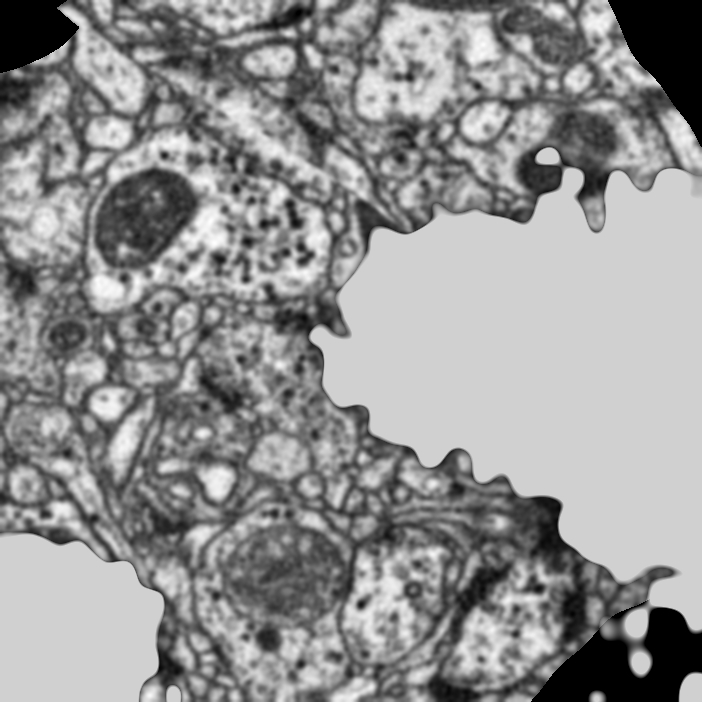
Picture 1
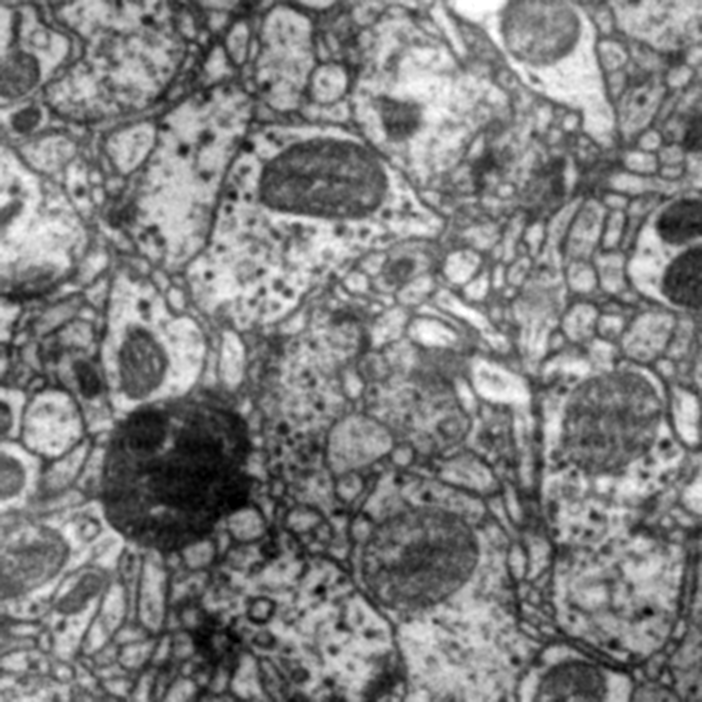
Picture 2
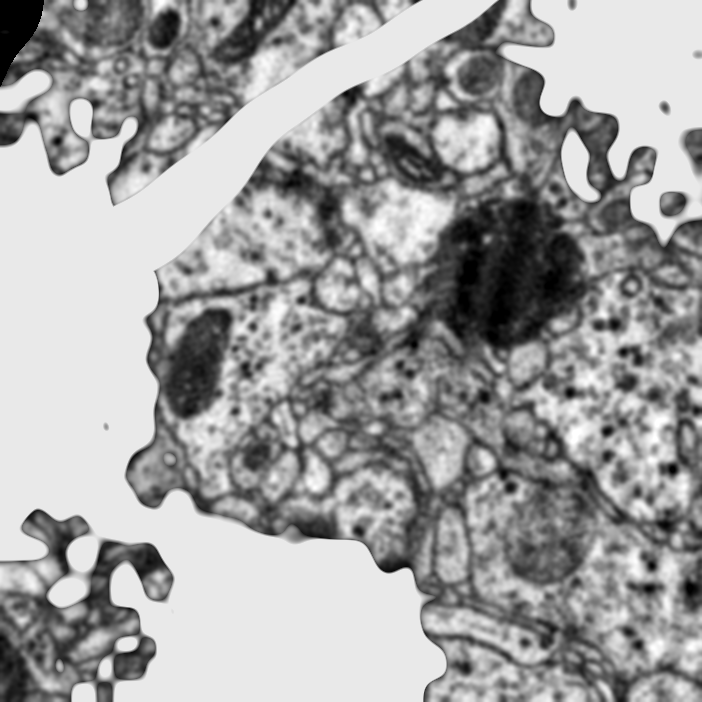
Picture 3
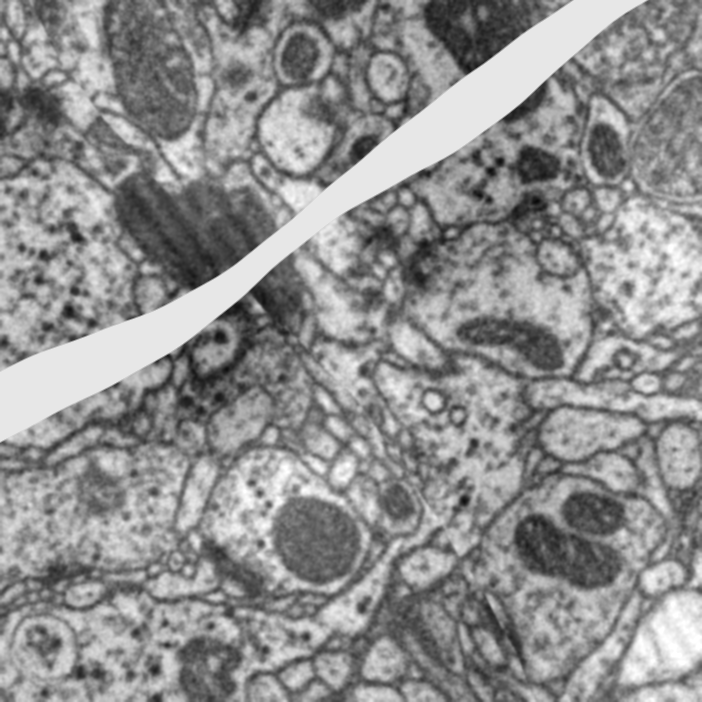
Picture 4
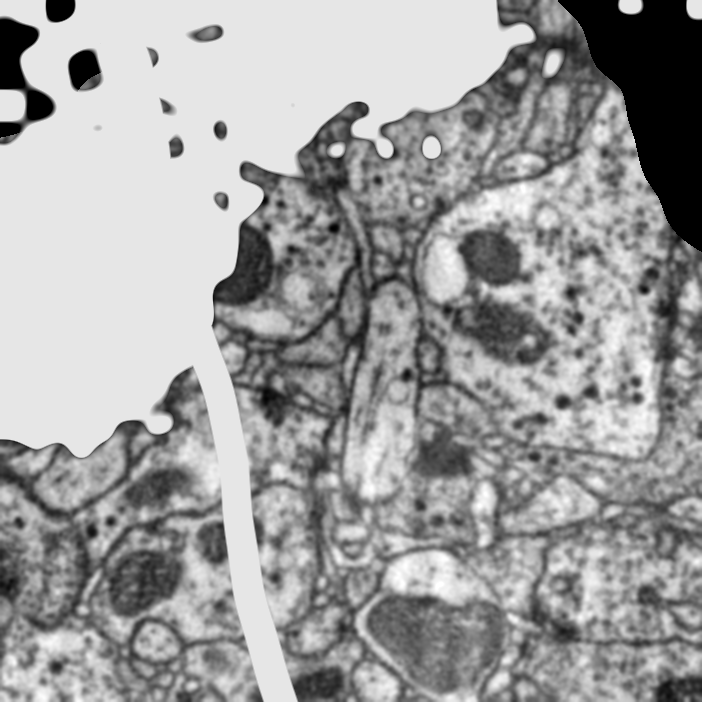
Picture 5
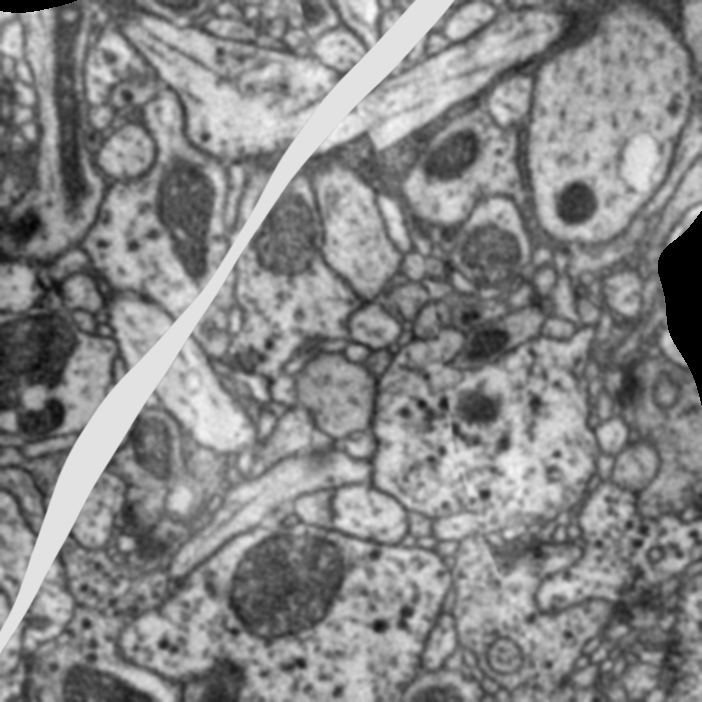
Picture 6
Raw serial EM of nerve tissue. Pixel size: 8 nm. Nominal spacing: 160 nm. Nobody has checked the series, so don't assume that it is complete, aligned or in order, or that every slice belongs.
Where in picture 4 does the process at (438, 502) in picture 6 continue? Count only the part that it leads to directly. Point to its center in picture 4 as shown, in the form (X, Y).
(287, 533)

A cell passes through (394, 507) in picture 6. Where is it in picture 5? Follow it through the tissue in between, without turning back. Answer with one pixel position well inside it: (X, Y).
(380, 411)

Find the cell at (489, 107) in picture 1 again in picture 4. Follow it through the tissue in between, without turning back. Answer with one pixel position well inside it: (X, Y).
(388, 78)

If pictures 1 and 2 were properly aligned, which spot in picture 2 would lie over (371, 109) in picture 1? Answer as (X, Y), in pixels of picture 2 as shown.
(72, 238)

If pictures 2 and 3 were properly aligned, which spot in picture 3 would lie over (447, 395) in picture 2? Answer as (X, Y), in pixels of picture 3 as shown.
(380, 526)

